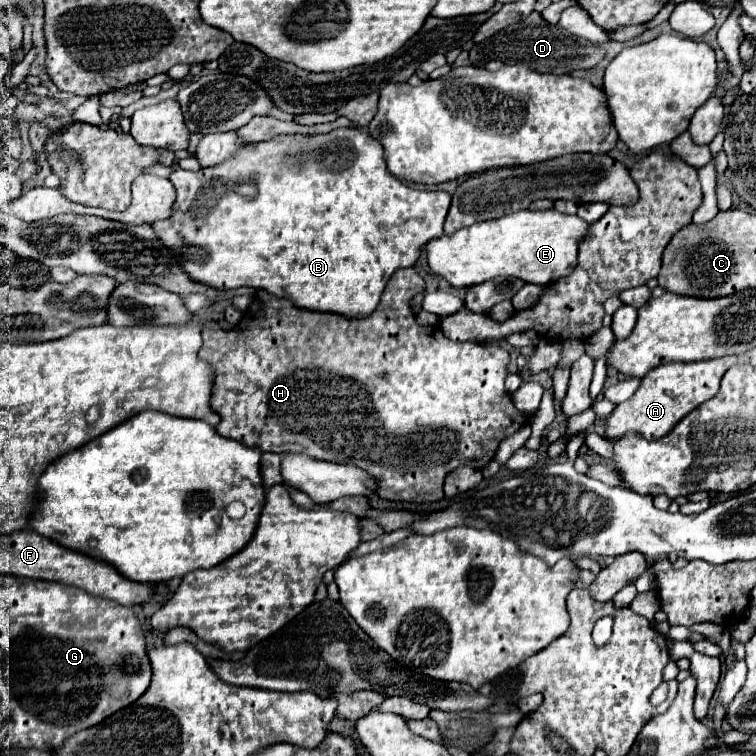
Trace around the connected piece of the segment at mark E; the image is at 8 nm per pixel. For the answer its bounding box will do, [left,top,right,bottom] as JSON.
[426,210,588,288]

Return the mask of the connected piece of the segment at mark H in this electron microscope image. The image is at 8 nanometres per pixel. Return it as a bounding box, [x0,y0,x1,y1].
[198,268,528,502]

